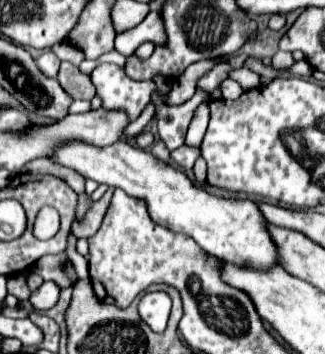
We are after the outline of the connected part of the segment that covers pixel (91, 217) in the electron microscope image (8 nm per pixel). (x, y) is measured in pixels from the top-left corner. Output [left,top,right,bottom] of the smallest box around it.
[72,188,116,238]

